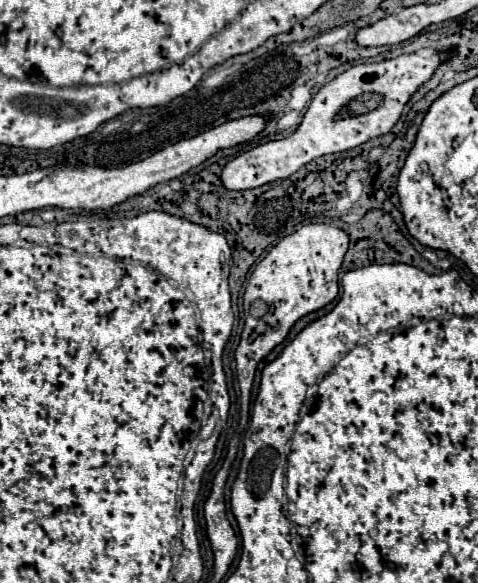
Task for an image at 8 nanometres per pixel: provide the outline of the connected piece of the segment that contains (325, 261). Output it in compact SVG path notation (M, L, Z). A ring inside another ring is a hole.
M308 224L294 234L282 238L250 274L244 292L246 322L240 334L238 348L234 352L240 384L240 402L244 408L250 404L250 388L258 362L288 336L288 330L298 318L306 316L308 312L320 310L338 296L338 268L346 250L346 232L332 224ZM254 300L262 300L268 306L268 312L262 318L254 318L248 314L248 308Z

